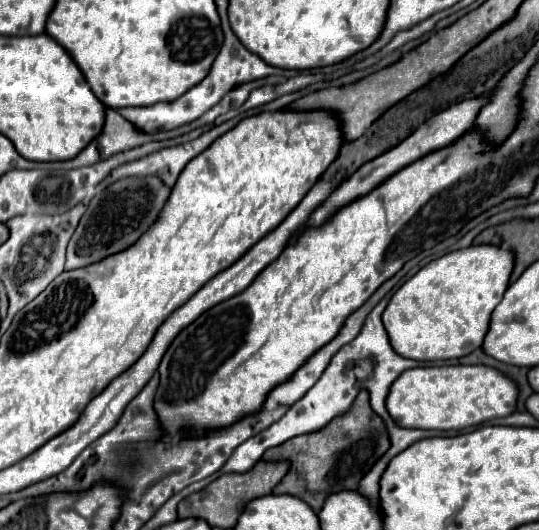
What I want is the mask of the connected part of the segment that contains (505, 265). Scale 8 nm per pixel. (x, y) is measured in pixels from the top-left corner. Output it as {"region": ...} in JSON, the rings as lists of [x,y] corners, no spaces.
{"region":[[[491,244],[455,250],[429,262],[391,296],[381,316],[391,348],[403,358],[421,362],[461,358],[481,348],[491,312],[509,286],[511,270],[513,256]]]}

